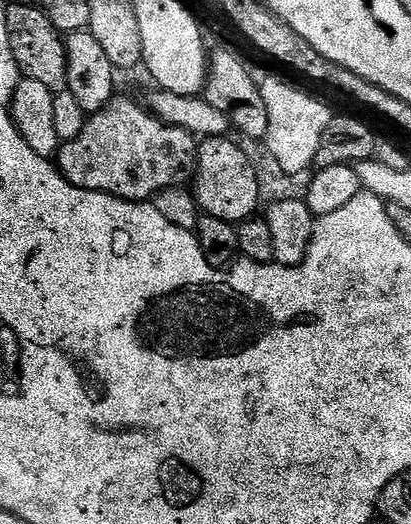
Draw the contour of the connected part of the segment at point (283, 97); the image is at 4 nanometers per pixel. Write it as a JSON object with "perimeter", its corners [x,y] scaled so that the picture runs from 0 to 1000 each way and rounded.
{"perimeter":[[[693,151],[633,153],[640,193],[650,200],[650,254],[640,267],[655,292],[703,328],[749,326],[764,317],[766,292],[781,275],[781,260],[796,254],[813,214],[762,181],[710,166]]]}

